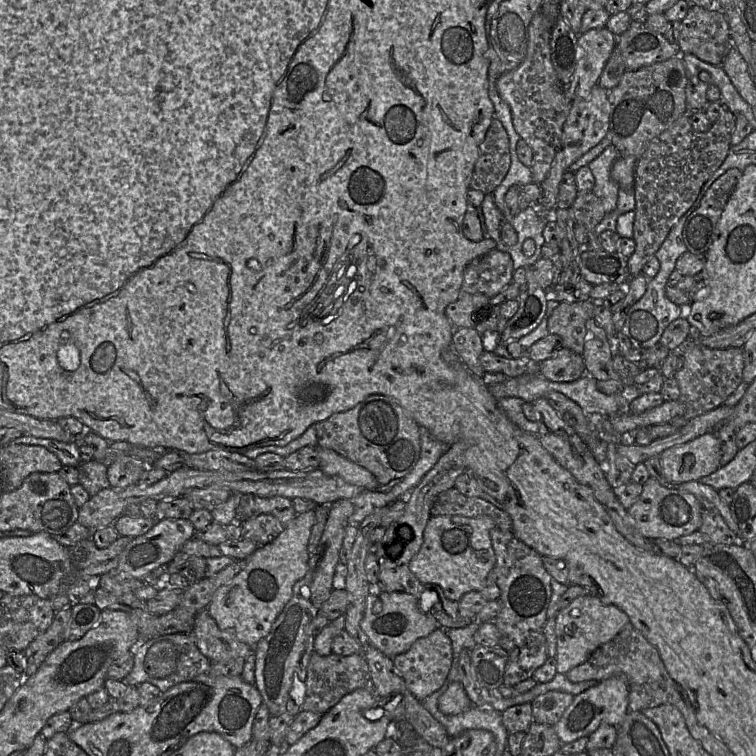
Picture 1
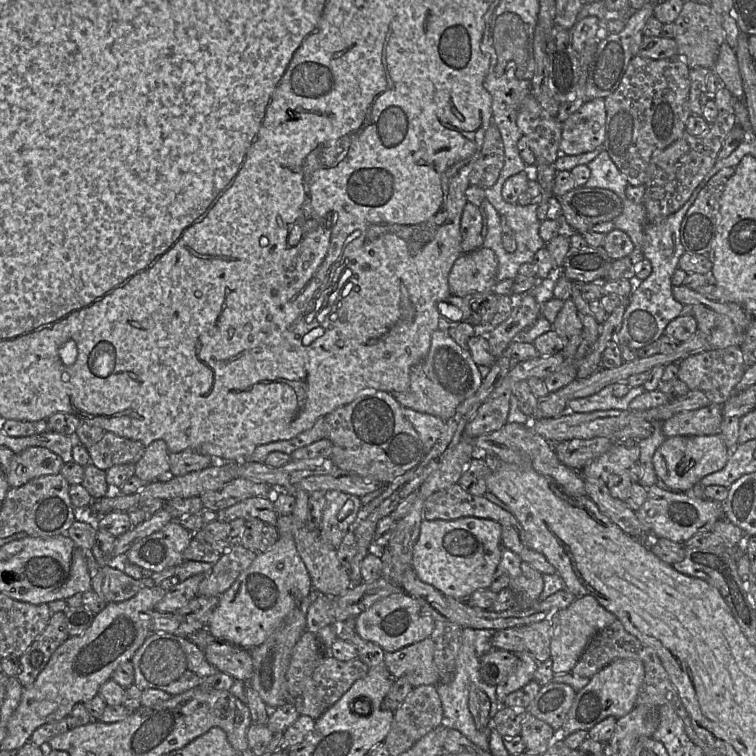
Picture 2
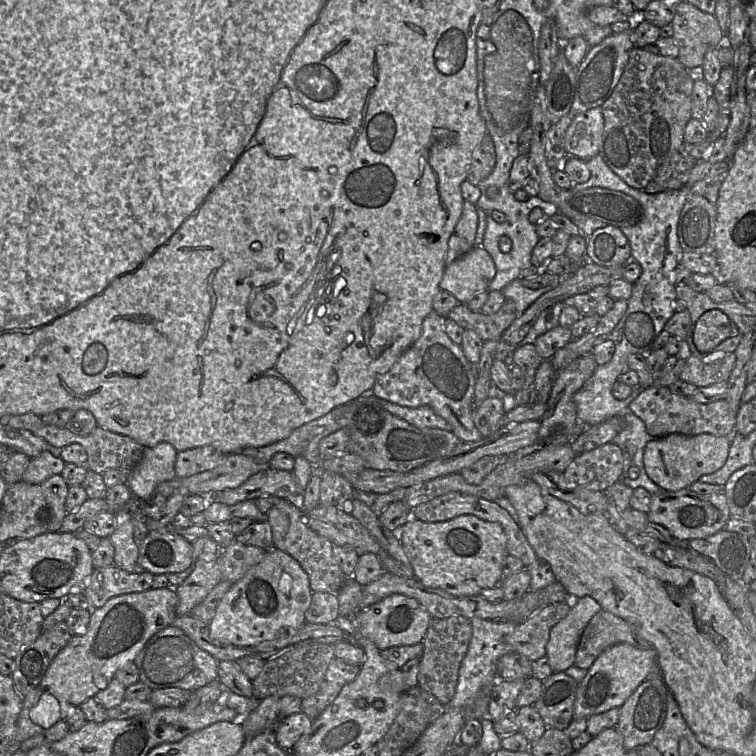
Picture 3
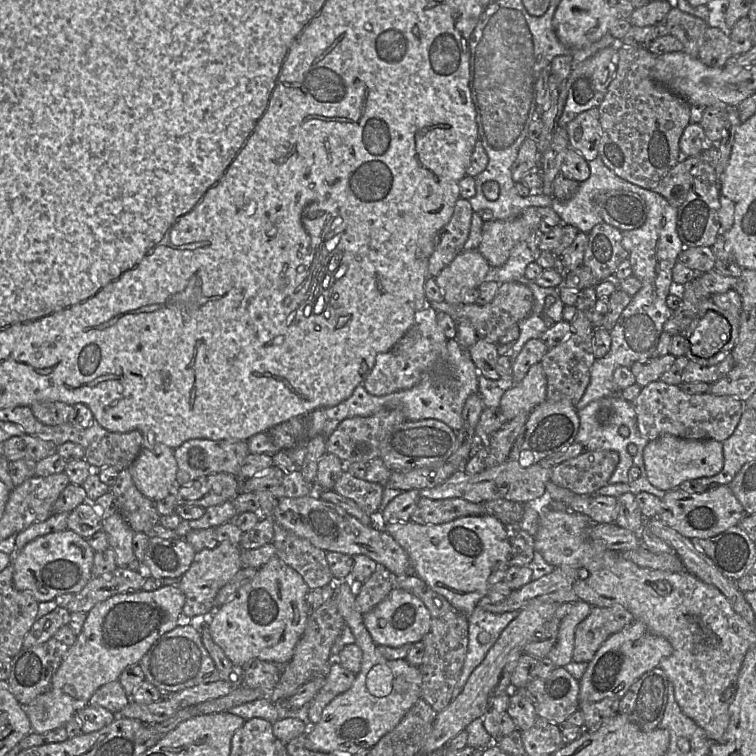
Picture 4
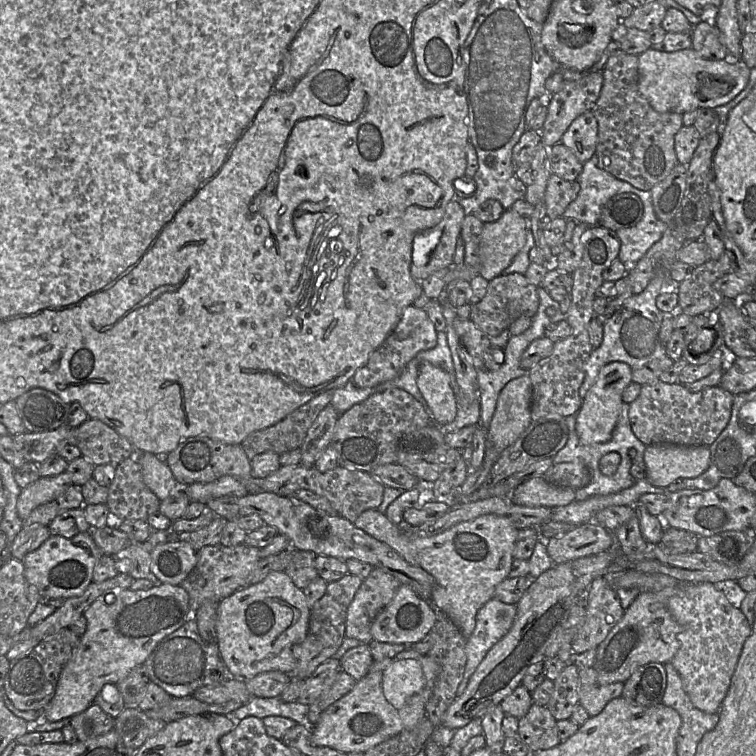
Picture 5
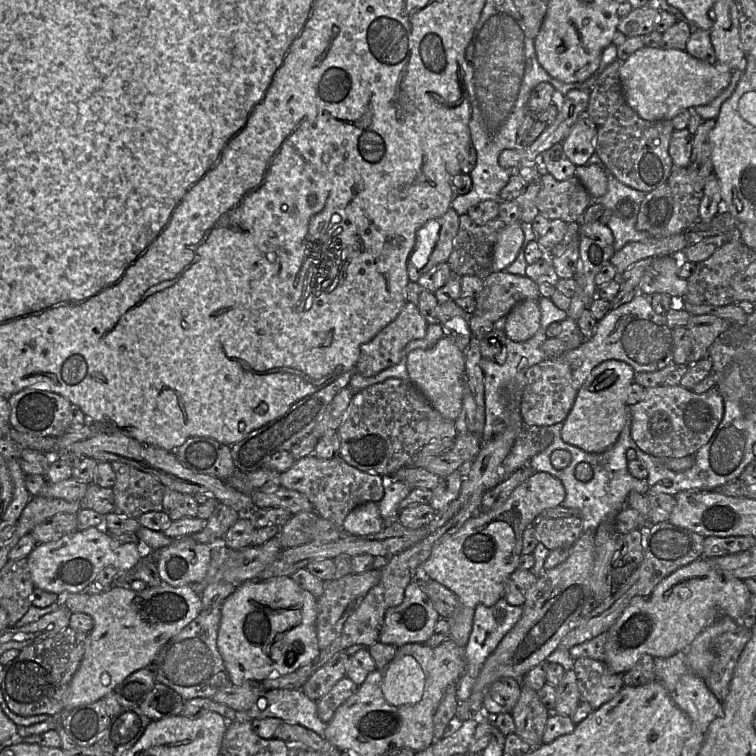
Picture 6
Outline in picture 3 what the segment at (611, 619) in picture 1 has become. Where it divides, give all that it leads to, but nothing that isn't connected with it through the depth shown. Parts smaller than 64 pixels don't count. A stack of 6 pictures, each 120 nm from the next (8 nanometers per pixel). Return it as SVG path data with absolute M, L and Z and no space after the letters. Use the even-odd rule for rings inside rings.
M569 596L566 603L571 606L571 610L552 628L546 646L546 655L554 673L564 672L574 666L578 643L585 627L602 610L591 596Z

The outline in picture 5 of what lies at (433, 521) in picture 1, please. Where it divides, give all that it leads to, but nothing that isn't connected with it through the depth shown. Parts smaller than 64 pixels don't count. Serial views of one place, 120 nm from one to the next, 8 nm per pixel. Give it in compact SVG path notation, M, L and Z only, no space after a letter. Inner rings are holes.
M376 509L362 512L353 523L372 537L388 544L407 562L419 566L435 579L430 602L438 612L448 616L459 628L465 639L474 631L478 610L494 597L497 585L509 575L514 557L518 529L508 517L485 514L472 520L460 522L442 533L426 536L406 531L394 524L385 513Z

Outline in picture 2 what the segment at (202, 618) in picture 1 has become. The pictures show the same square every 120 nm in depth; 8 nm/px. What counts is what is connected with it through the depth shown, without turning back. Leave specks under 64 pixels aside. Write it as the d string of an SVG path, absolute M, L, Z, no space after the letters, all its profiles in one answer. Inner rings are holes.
M215 641L203 651L207 661L218 671L231 675L235 680L250 682L253 676L250 649L240 648L225 641Z

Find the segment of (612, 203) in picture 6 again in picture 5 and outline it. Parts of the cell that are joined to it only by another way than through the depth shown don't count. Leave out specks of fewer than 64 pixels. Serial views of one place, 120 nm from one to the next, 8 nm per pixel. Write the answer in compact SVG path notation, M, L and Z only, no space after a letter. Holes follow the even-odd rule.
M596 155L583 164L576 181L580 184L580 192L562 217L589 227L599 224L603 206L617 194L633 193L642 201L640 192L635 193L634 186L601 169Z

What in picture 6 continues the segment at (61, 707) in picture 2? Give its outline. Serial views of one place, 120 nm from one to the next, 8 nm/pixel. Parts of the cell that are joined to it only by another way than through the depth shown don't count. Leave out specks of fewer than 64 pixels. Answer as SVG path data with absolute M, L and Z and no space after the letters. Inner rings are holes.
M161 582L140 592L126 586L113 585L99 594L58 594L59 607L88 614L93 619L83 659L64 696L64 710L103 699L132 673L154 663L161 647L194 620L202 608L200 596L189 585L173 587Z

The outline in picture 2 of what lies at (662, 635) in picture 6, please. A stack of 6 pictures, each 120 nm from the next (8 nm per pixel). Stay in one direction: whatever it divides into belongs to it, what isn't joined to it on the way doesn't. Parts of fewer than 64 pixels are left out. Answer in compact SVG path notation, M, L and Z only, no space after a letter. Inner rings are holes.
M616 659L593 677L589 683L576 693L567 719L563 724L559 736L567 736L578 730L589 731L597 723L609 716L619 719L627 715L635 706L640 686L644 680L644 665L639 660Z

